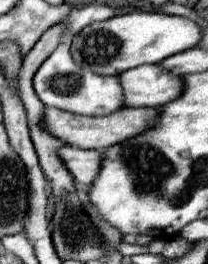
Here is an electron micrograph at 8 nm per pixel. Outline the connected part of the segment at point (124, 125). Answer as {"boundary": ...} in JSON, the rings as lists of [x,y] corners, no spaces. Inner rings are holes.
{"boundary":[[[45,108],[43,128],[57,140],[63,140],[63,144],[69,144],[75,148],[103,150],[103,148],[109,148],[111,144],[119,144],[131,136],[137,136],[153,122],[155,116],[157,116],[155,108],[121,108],[107,116],[79,116],[59,108]]]}

